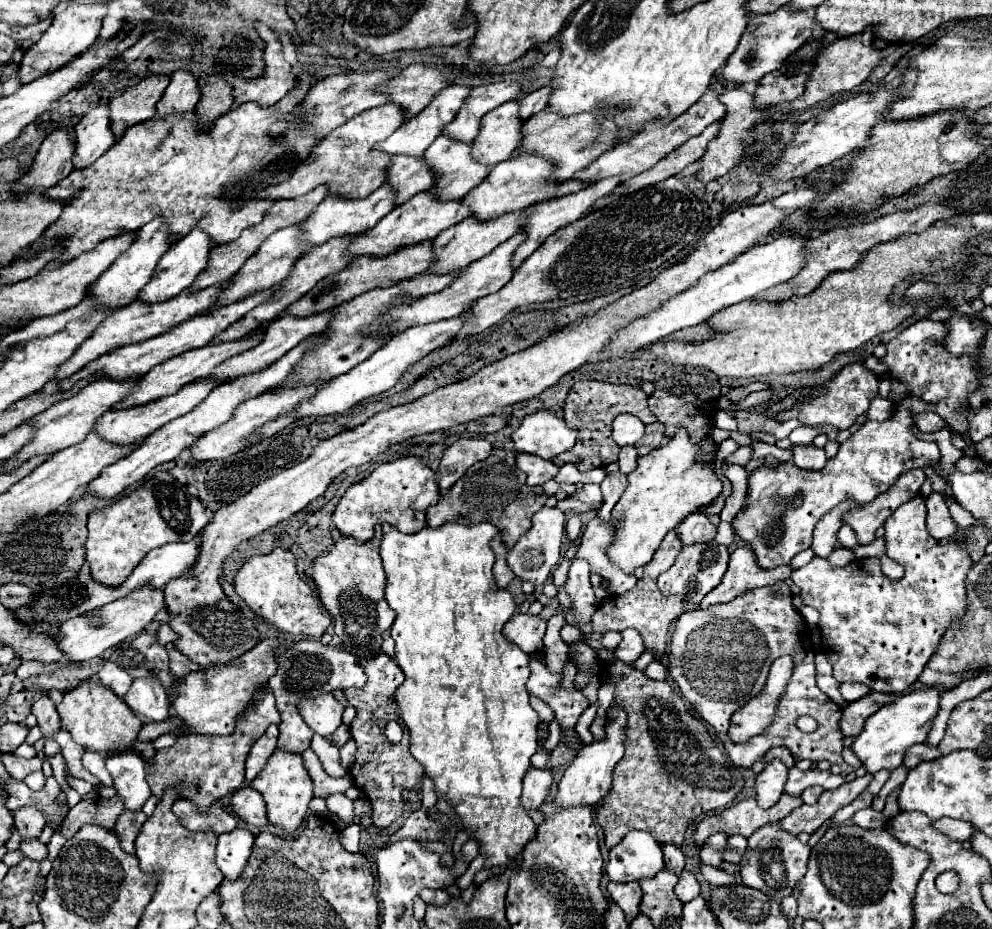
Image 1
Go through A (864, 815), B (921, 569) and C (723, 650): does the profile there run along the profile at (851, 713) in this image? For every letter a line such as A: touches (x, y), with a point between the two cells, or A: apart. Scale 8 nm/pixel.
A: apart
B: touches (883, 692)
C: touches (839, 723)

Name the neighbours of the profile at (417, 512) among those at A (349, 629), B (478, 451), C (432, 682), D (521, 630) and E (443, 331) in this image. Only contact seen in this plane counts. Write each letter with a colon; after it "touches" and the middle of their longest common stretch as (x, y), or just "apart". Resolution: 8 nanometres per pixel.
A: touches (357, 539)
B: touches (437, 483)
C: touches (407, 533)
D: apart
E: apart

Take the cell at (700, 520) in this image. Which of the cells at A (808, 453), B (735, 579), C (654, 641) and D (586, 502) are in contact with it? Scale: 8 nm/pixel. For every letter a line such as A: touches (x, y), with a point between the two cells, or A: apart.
A: apart
B: apart
C: touches (679, 537)
D: apart

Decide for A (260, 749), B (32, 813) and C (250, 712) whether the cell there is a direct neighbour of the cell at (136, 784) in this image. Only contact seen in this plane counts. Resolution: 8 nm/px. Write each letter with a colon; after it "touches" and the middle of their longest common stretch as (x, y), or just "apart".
A: apart
B: apart
C: touches (146, 778)

